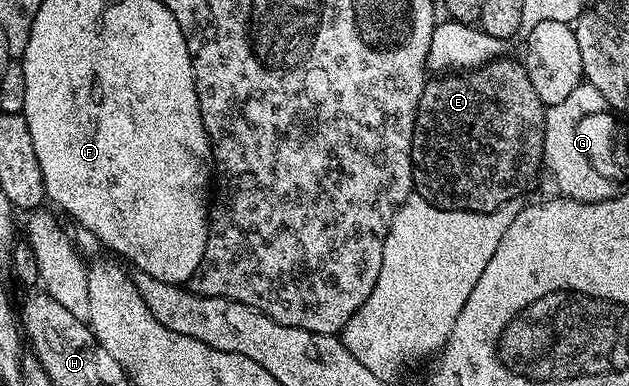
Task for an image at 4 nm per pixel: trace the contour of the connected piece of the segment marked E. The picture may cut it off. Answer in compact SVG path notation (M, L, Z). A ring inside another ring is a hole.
M509 57L495 58L468 72L435 76L425 83L413 129L413 189L440 210L493 214L504 202L519 197L543 170L547 107L539 100L524 65Z

